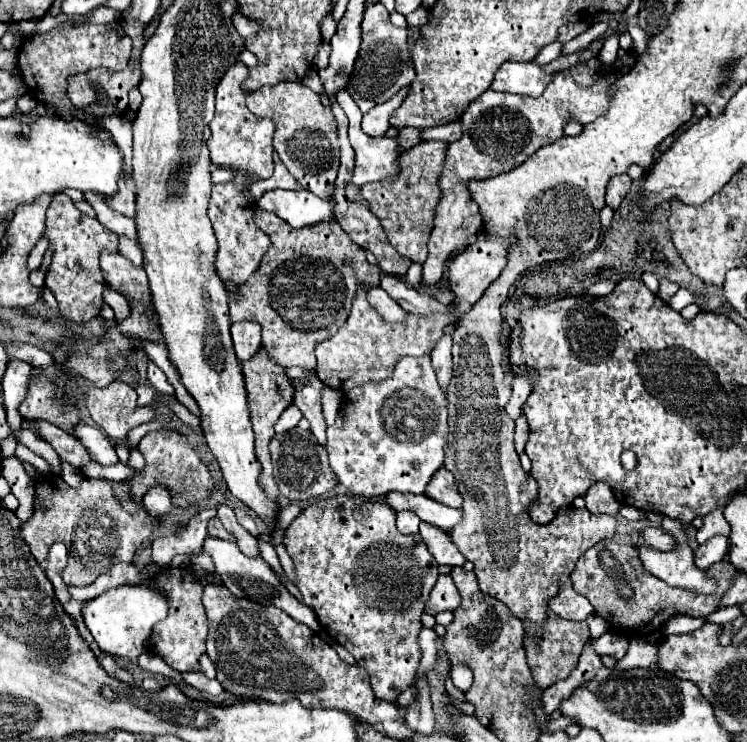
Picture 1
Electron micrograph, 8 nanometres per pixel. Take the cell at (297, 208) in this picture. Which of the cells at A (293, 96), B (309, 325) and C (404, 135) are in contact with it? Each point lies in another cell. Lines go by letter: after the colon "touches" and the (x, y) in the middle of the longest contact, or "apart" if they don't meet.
A: touches (314, 193)
B: touches (290, 224)
C: apart

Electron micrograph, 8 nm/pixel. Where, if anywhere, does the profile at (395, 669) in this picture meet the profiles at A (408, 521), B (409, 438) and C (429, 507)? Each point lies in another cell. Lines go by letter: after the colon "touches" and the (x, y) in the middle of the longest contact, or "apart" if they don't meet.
A: touches (398, 529)
B: touches (362, 496)
C: touches (388, 505)

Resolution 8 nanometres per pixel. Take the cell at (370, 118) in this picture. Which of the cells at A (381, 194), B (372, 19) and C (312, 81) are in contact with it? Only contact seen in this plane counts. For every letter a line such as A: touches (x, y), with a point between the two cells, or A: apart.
A: apart
B: touches (387, 99)
C: apart

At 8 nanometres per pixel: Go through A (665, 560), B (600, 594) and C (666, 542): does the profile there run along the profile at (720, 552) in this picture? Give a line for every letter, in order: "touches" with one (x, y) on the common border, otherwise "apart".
A: touches (696, 564)
B: touches (716, 562)
C: apart

